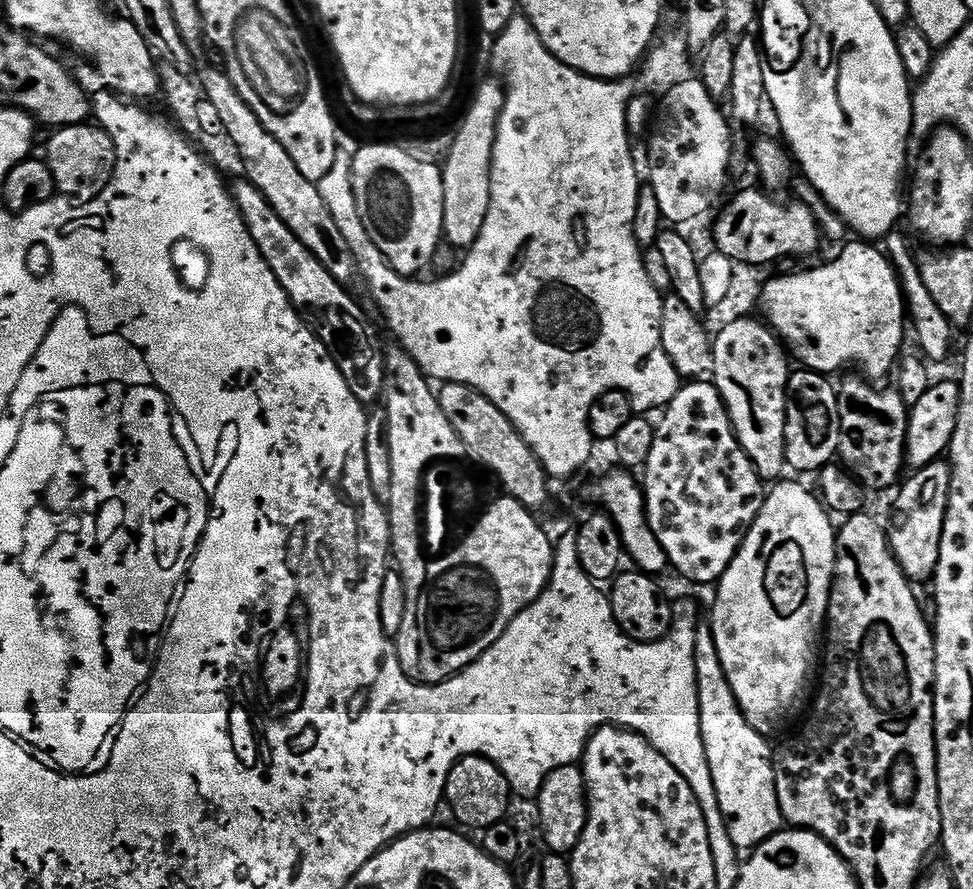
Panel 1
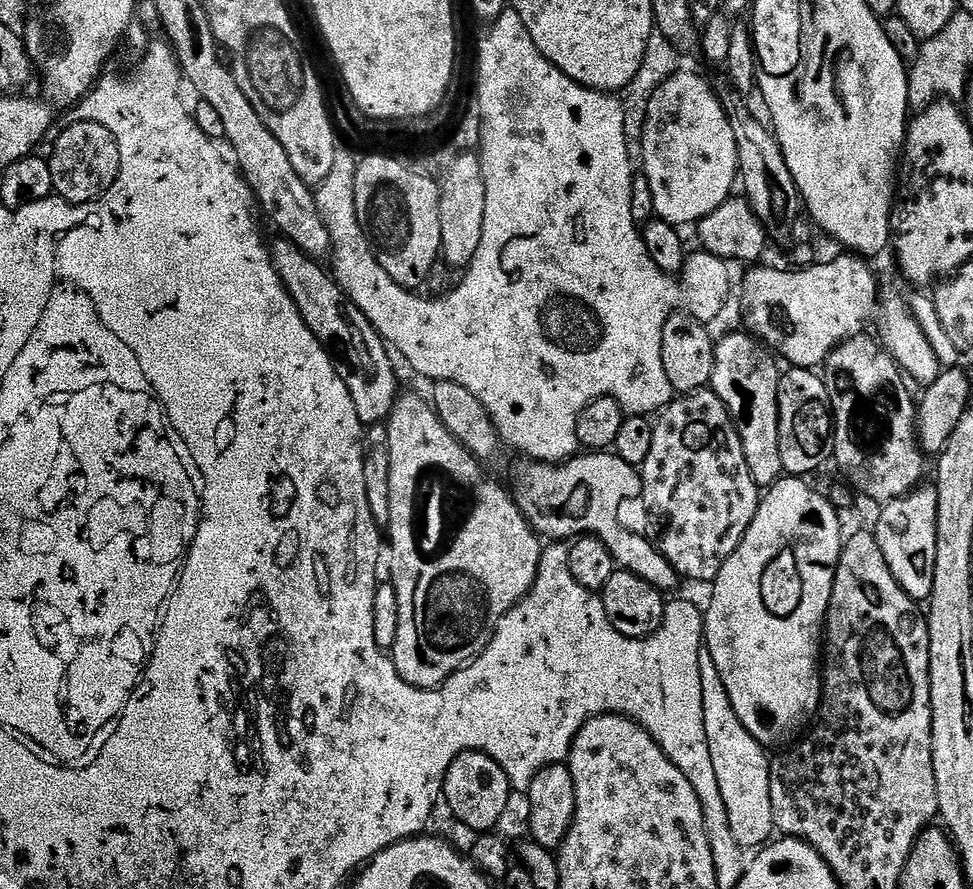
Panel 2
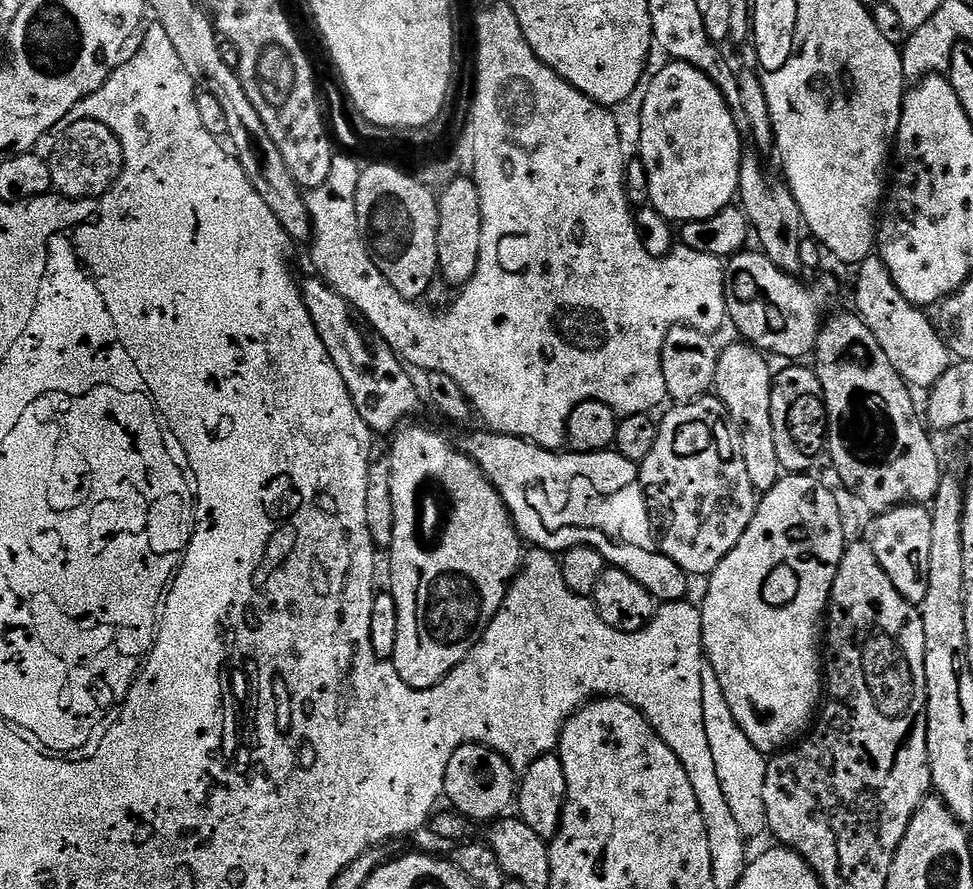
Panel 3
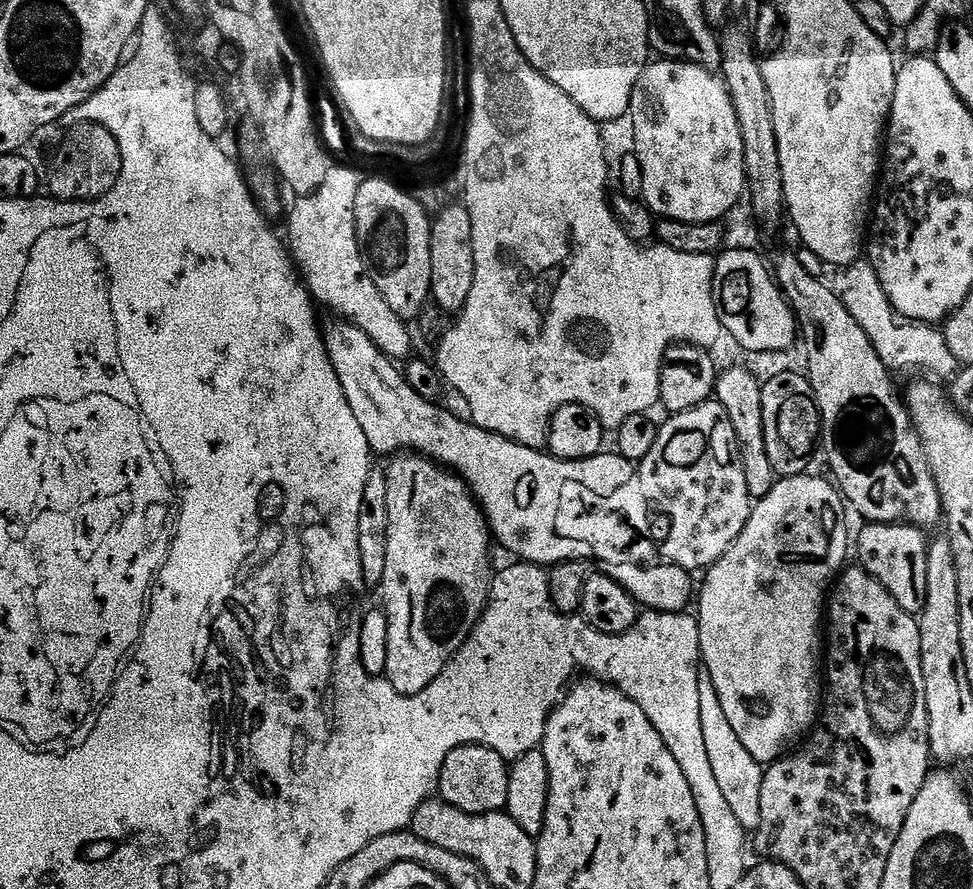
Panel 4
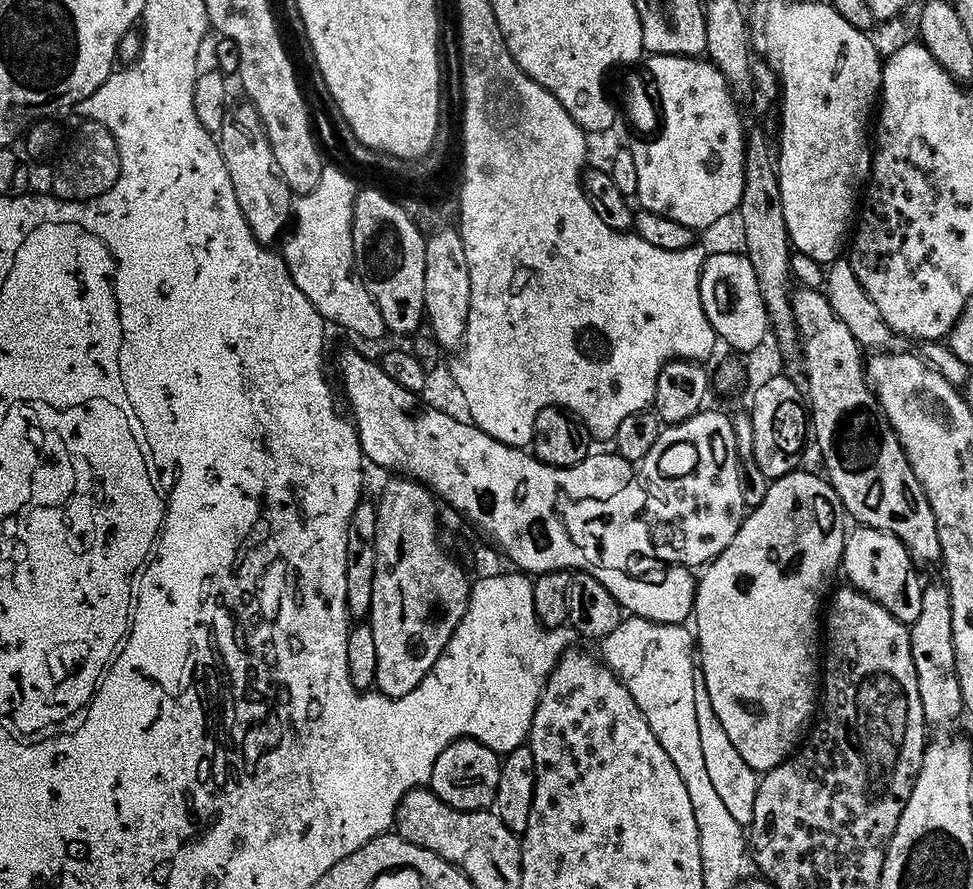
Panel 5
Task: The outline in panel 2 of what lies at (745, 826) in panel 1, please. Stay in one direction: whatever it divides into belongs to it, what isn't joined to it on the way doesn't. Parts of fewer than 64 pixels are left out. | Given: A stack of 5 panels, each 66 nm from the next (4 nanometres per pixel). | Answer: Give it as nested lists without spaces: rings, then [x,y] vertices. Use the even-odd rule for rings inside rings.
[[[706,650],[700,654],[700,673],[706,738],[710,742],[710,758],[714,758],[714,774],[718,774],[718,786],[722,790],[722,800],[726,802],[730,828],[741,848],[756,850],[767,845],[773,839],[772,832],[777,831],[770,798],[770,756],[764,745],[748,733],[746,726],[742,726],[718,674],[718,666],[714,666],[714,658]]]

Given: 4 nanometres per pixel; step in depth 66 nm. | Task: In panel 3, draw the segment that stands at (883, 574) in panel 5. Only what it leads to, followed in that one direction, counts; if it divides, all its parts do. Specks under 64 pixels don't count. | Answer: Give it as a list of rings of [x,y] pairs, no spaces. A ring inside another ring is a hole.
[[[901,506],[877,515],[876,529],[872,532],[870,543],[878,566],[886,570],[886,578],[894,582],[898,594],[911,604],[923,605],[928,593],[930,574],[930,548],[932,542],[932,513],[924,506]]]

